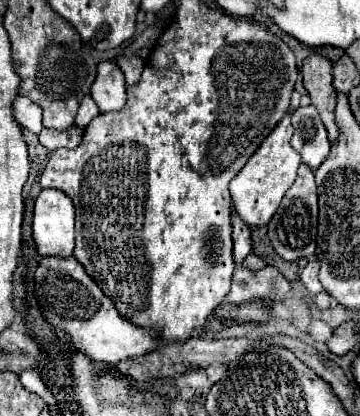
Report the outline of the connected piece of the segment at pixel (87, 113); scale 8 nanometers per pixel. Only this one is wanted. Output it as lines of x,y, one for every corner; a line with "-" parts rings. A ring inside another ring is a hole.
89,94
85,95
83,103
80,103
79,113
77,113
77,117
75,117
75,125
77,125
79,129
85,129
85,127
89,125
89,121
91,121
97,113
99,113
99,109
97,109
97,105
93,103
91,96

